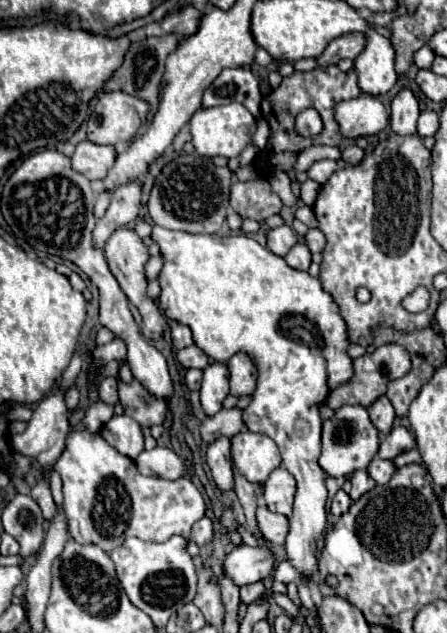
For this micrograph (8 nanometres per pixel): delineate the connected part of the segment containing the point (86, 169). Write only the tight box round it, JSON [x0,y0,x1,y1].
[71,140,115,180]

